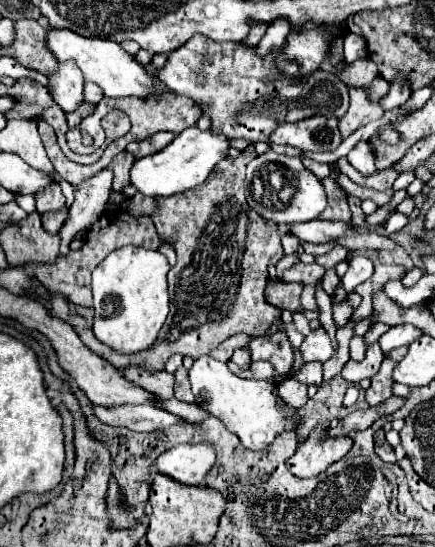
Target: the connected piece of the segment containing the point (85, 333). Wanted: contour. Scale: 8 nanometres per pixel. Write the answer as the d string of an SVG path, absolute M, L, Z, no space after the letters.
M251 149L243 151L237 159L227 157L225 161L217 163L217 169L213 169L213 173L201 185L197 185L197 189L189 189L189 191L177 193L173 197L157 199L159 209L151 215L151 219L157 227L159 237L163 241L169 241L173 245L173 249L177 251L177 265L169 271L169 295L171 295L173 315L169 315L167 323L163 325L163 329L159 333L159 341L157 341L157 345L153 345L153 349L145 349L145 353L133 353L133 355L113 353L109 347L101 345L101 341L97 341L97 337L93 337L93 309L91 307L89 309L77 307L73 303L69 303L69 299L61 297L61 293L49 293L49 289L45 289L47 301L51 303L51 307L49 307L51 315L69 323L91 351L105 357L111 365L115 365L119 369L125 369L127 365L141 365L149 371L159 371L165 367L167 359L175 353L191 355L193 359L197 359L199 355L209 353L219 343L223 343L225 339L229 339L237 333L249 333L249 337L267 335L271 325L281 317L281 309L277 309L271 303L265 303L263 291L267 285L269 265L277 265L283 259L283 245L281 245L277 223L265 221L261 215L257 215L247 205L243 181L245 181L245 167L253 157L255 157L255 151L251 151Z

